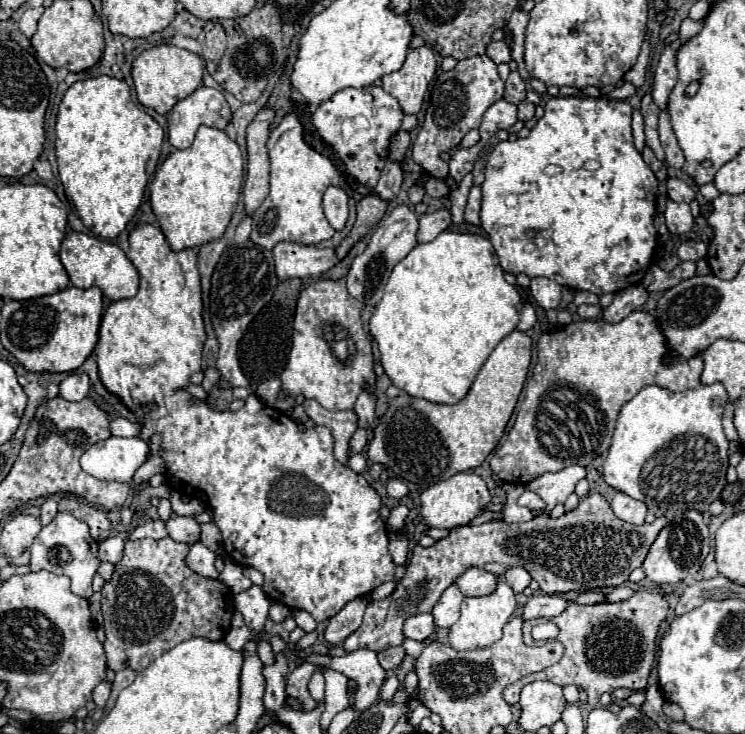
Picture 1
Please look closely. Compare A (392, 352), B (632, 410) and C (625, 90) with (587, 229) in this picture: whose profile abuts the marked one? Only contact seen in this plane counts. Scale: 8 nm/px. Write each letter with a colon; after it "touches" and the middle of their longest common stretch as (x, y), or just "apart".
A: touches (495, 253)
B: apart
C: touches (615, 99)

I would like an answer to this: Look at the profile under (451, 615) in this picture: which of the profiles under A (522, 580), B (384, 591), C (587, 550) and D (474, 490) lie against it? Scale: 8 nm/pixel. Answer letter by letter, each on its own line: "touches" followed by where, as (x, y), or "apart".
A: apart
B: apart
C: touches (440, 595)
D: apart

